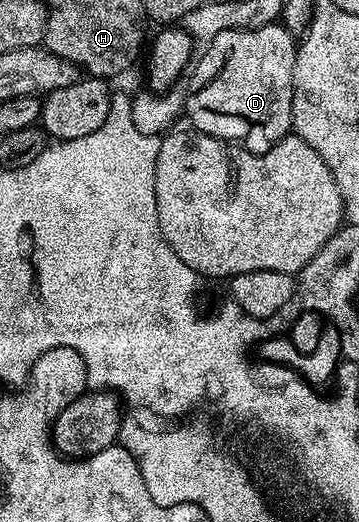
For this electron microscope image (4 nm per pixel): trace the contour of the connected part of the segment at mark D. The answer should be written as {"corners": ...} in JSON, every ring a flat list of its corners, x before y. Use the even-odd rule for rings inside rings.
{"corners":[[274,24,250,30,225,30,208,43,205,55,189,82,184,113,202,134,222,140,245,140,252,134,266,138,266,143,280,142,293,130,293,77,297,67,295,34,284,25]]}

